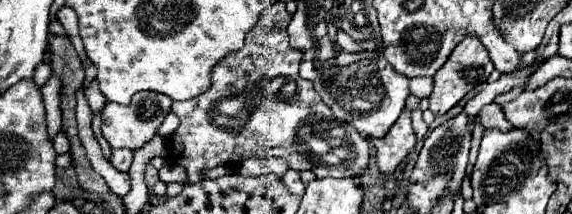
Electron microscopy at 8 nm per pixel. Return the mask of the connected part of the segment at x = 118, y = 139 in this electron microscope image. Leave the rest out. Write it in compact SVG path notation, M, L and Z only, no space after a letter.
M140 92L132 96L132 102L126 106L120 104L112 104L108 102L106 108L102 110L102 134L108 140L108 144L112 148L130 148L136 150L140 146L144 146L146 142L150 142L158 130L158 126L162 124L162 120L166 118L166 114L170 112L172 106L172 98L160 94L160 92Z

